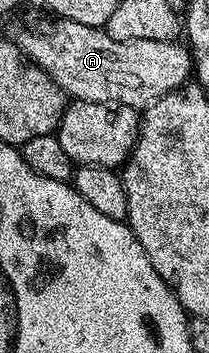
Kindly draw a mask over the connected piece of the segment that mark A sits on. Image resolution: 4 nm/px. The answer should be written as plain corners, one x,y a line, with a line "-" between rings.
59,20
57,24
55,29
47,33
22,29
16,36
16,43
30,60
35,61
62,88
67,98
101,105
126,105
130,109
142,111
191,80
189,48
185,44
178,45
177,40
117,41
102,27
88,27
84,23
64,20

